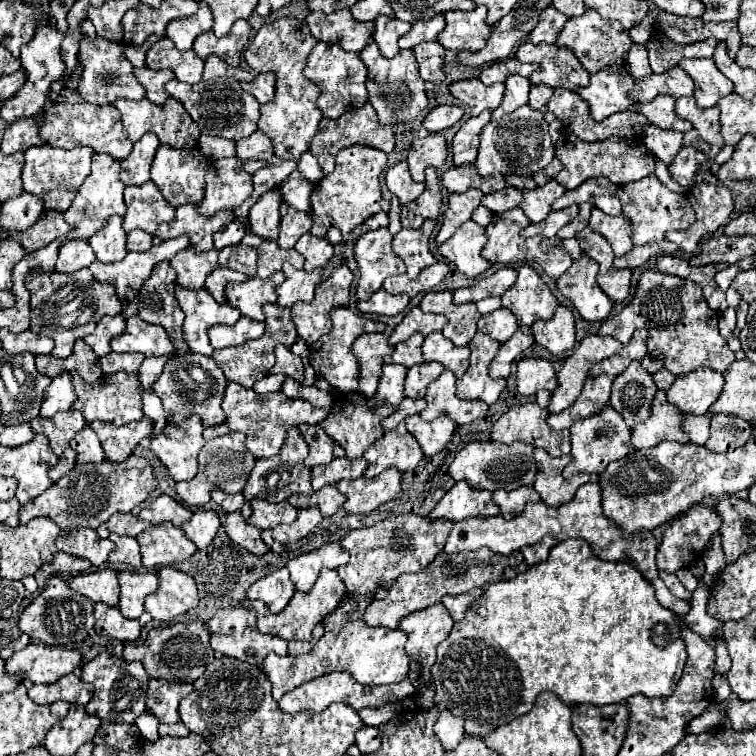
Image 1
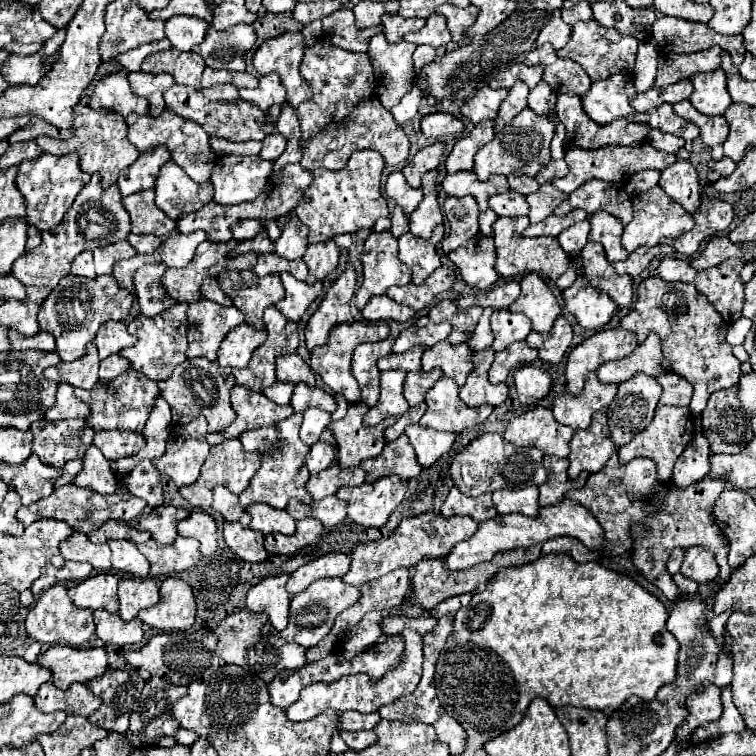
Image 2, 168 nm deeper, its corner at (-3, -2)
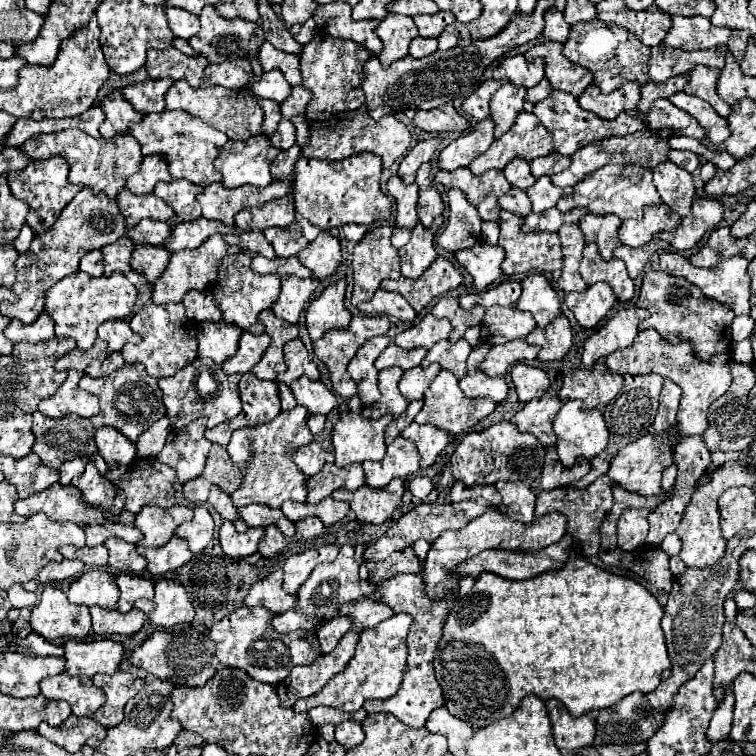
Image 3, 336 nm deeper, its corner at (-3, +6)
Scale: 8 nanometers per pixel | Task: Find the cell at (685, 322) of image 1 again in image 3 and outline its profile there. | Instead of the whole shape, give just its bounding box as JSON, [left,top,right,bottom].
[637,271,735,359]

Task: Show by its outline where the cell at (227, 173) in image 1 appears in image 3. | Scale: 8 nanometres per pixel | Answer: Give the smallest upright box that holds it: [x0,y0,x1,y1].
[215,135,281,189]

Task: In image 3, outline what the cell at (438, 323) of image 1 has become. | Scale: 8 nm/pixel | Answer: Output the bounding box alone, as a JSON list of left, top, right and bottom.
[395,315,451,349]

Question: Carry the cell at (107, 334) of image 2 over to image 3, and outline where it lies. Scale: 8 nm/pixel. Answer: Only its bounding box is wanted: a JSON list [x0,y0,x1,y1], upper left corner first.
[99,319,141,353]

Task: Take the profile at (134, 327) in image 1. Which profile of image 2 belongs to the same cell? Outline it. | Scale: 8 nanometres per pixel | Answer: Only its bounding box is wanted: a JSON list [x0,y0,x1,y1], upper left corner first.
[119,303,187,381]

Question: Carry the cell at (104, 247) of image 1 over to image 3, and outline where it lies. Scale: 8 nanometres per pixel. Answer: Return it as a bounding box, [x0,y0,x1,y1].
[103,237,133,275]

